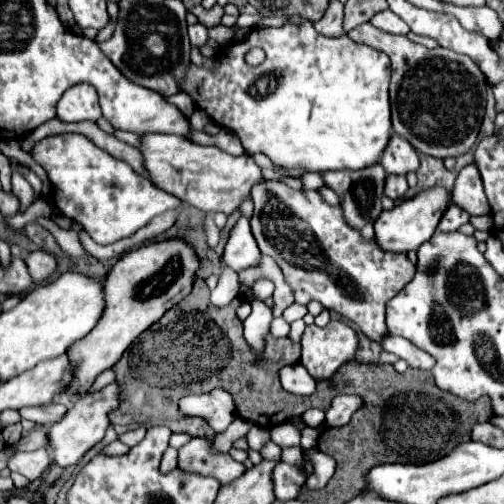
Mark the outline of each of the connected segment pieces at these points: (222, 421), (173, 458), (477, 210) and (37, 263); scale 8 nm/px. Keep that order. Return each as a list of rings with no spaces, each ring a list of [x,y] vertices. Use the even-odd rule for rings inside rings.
[[[213,389],[201,395],[185,395],[179,401],[179,411],[183,415],[197,415],[205,419],[217,433],[223,433],[237,417],[233,397],[225,389]]]
[[[169,447],[169,449],[163,453],[163,459],[161,459],[161,467],[159,467],[159,471],[161,471],[161,473],[171,473],[175,467],[177,467],[177,451]]]
[[[475,163],[463,167],[455,179],[453,187],[453,203],[465,209],[469,215],[485,215],[489,213],[481,173]]]
[[[33,251],[33,253],[29,253],[25,263],[29,267],[31,277],[35,277],[35,283],[47,281],[57,269],[55,257],[51,253],[47,253],[47,251]]]

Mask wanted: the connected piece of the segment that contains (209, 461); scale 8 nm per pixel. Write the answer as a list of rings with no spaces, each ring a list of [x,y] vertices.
[[[191,437],[191,441],[179,449],[179,469],[215,477],[221,485],[229,485],[245,473],[245,465],[237,463],[229,453],[215,453],[213,441],[207,437]]]

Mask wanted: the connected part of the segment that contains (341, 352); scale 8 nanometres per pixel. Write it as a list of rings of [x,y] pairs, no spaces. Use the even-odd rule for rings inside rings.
[[[331,319],[327,327],[309,325],[301,339],[301,363],[316,380],[327,380],[337,369],[355,359],[359,349],[357,331],[339,321]]]

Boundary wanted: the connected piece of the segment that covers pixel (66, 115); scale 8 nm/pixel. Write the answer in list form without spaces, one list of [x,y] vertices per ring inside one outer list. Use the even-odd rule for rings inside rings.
[[[87,83],[69,87],[57,105],[57,117],[61,121],[97,121],[101,117],[97,91]]]

